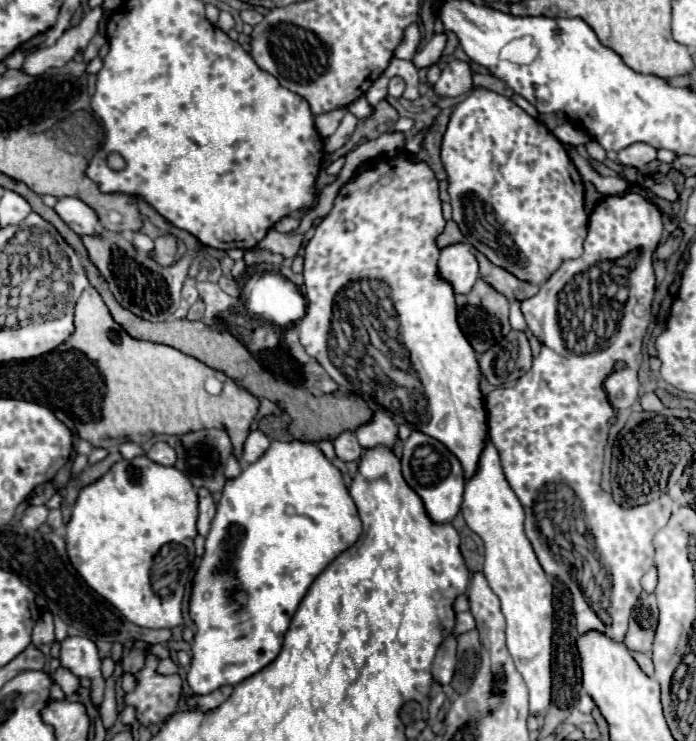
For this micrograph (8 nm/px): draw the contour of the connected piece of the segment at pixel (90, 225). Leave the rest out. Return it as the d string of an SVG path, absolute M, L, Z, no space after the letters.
M58 198L54 206L56 214L66 220L74 232L98 232L96 214L78 198Z

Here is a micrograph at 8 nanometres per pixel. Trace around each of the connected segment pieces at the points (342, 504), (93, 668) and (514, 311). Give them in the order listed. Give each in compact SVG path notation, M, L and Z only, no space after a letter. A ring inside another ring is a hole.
M274 440L264 456L248 464L238 478L228 480L206 536L206 552L194 576L190 596L190 616L196 624L188 672L192 692L204 696L224 684L234 686L268 666L282 650L284 632L310 584L336 556L358 540L360 532L358 510L344 486L340 470L312 442ZM238 524L246 530L240 542Z
M68 636L60 648L60 666L78 678L90 680L90 700L100 708L104 700L104 676L96 644L82 636Z
M516 300L510 306L510 324L514 330L526 330L526 322L524 322L524 316L518 310L518 306L520 306L520 302L516 302Z

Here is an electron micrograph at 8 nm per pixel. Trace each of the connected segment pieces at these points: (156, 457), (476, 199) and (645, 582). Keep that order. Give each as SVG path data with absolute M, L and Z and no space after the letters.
M156 442L148 452L146 456L156 462L156 464L162 464L162 466L174 466L176 462L176 452L172 452L172 448L166 444L166 442Z
M476 88L460 102L442 138L442 164L448 172L454 222L460 226L466 242L480 250L492 264L506 268L520 280L542 284L562 262L582 254L588 216L584 212L584 186L580 174L560 140L510 98L486 88Z
M650 568L650 570L644 574L644 578L642 578L642 588L644 588L648 594L652 594L654 588L656 588L656 584L658 584L658 572L656 572L656 568Z

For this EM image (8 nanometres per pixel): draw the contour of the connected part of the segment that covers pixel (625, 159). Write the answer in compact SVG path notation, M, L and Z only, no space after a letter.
M638 142L638 144L632 144L632 146L624 148L624 150L620 150L618 152L618 160L624 166L632 166L632 168L640 170L646 164L650 164L650 162L656 160L656 150L652 146L648 146L648 144Z

